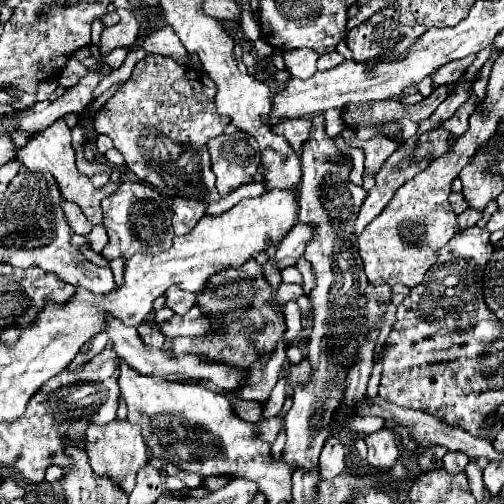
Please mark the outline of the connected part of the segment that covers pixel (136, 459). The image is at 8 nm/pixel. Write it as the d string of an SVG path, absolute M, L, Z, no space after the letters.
M112 421L106 427L92 425L88 429L88 443L90 445L86 453L88 453L90 467L94 469L94 473L110 477L124 493L132 493L134 483L136 483L136 473L148 463L148 449L142 439L140 427L128 421L120 421L120 423Z

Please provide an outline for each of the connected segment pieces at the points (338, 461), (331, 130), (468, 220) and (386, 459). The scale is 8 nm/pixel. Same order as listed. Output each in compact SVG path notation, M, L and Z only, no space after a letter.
M330 437L320 453L320 477L330 479L346 469L346 449L340 437Z
M332 109L324 113L324 125L326 125L326 135L336 137L342 133L344 129L344 121L342 121L342 111L340 109Z
M466 209L464 213L458 215L458 231L464 231L464 229L476 225L480 217L482 217L480 211L476 211L476 209Z
M378 429L364 437L368 445L368 463L376 469L388 469L400 457L400 449L396 445L396 437L390 429Z

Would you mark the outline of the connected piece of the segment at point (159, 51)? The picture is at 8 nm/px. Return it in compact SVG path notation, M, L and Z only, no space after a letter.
M162 25L148 33L148 37L142 43L142 49L154 55L170 55L178 63L182 63L182 57L186 57L186 49L180 43L180 39L174 35L174 31L168 29L168 25Z

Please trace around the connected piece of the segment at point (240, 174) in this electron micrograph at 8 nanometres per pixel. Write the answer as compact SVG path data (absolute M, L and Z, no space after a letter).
M244 133L224 135L212 139L208 145L212 171L216 175L216 189L224 197L232 189L250 183L254 177L254 169L258 169L260 151L252 137L244 137Z

